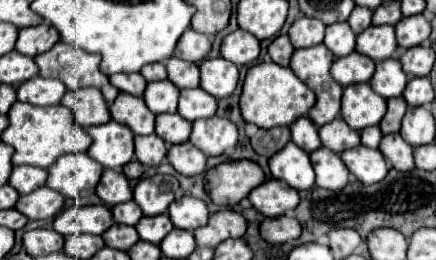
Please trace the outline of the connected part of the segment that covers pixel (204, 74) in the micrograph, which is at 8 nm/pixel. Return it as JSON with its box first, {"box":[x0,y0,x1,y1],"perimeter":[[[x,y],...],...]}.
{"box":[199,57,239,99],"perimeter":[[[223,57],[205,59],[199,65],[199,69],[201,69],[201,87],[213,97],[223,99],[235,91],[239,81],[239,69],[231,61]]]}

